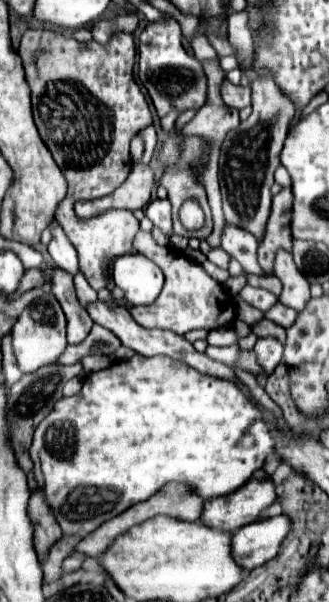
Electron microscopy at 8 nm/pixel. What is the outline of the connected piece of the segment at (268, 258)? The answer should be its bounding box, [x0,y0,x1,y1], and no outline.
[258,189,292,271]

